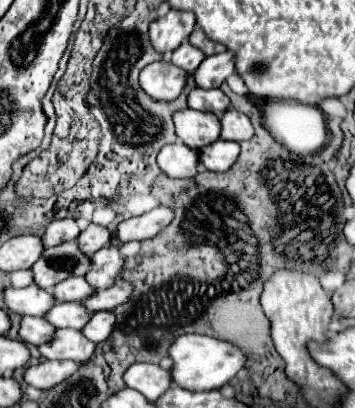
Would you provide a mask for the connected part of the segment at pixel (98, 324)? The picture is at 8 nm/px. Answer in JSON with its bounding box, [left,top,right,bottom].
[82,312,116,344]

